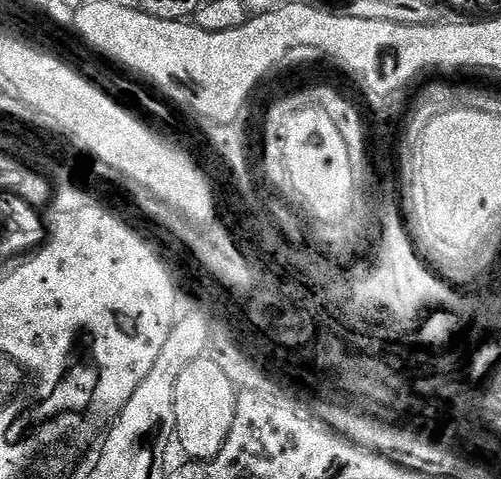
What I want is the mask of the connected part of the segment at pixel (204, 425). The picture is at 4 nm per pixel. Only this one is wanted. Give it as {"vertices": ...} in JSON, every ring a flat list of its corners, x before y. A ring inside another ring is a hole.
{"vertices":[[210,359,193,361,179,375,173,385,175,395,175,441,181,444,186,458,194,462,209,461,219,455,235,419,239,393,227,373]]}

